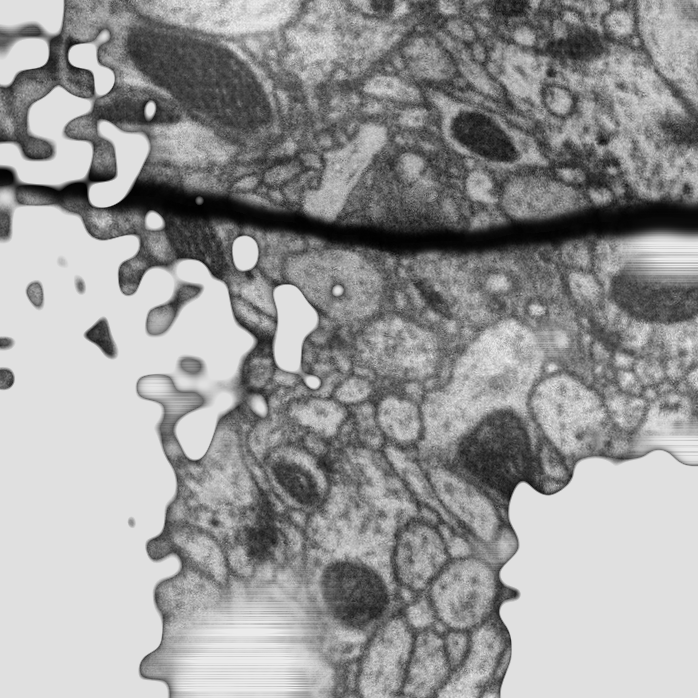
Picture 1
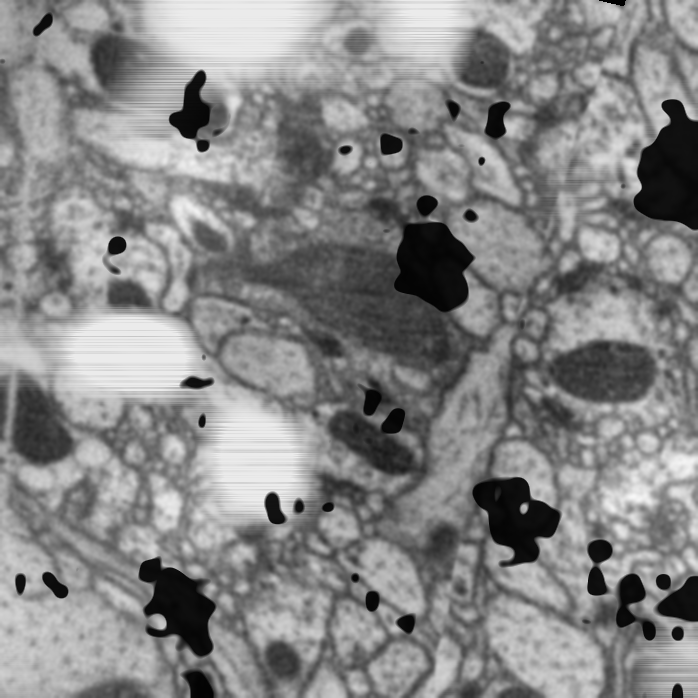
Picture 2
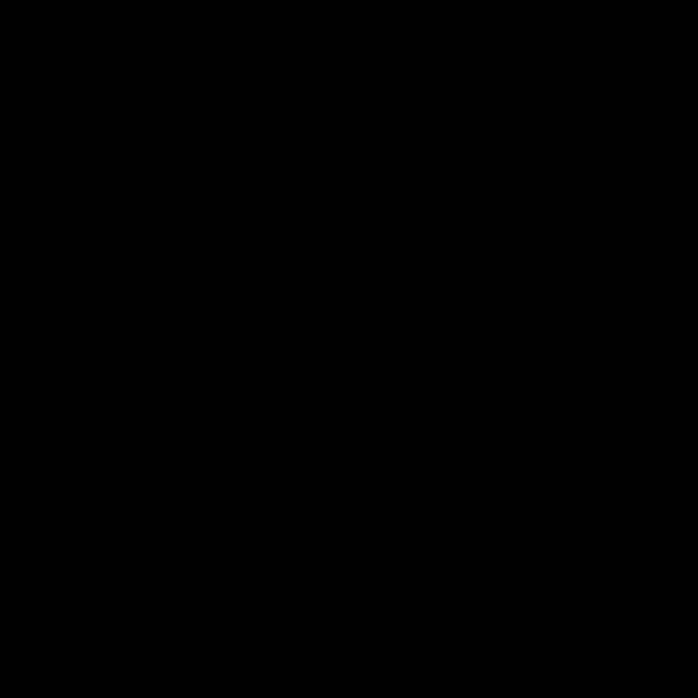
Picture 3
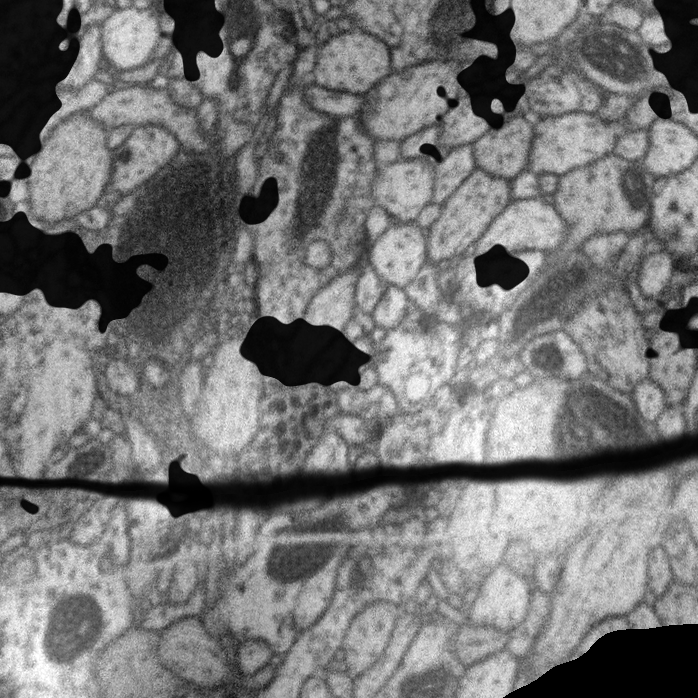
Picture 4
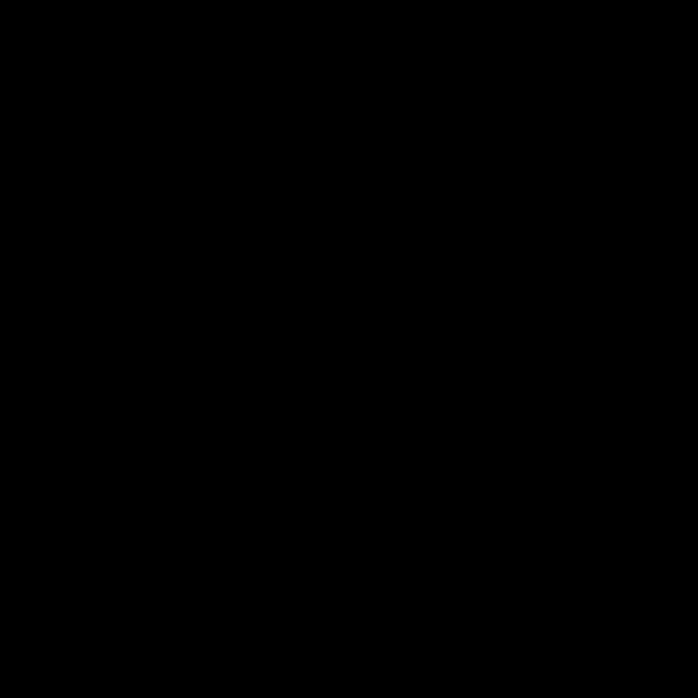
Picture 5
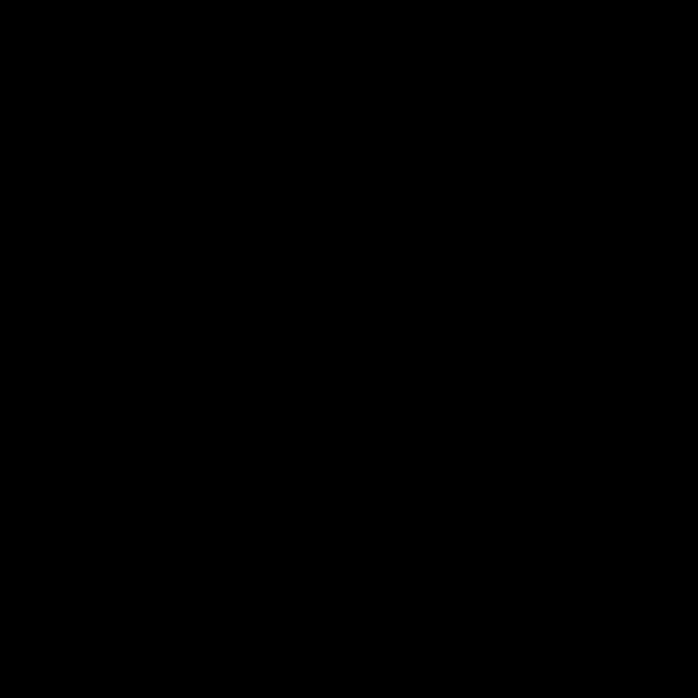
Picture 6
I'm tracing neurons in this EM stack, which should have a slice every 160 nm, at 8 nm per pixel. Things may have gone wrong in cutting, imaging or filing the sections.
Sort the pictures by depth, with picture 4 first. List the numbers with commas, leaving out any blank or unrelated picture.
4, 2, 1

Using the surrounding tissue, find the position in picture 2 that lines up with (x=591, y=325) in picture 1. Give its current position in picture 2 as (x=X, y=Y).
(x=546, y=397)

